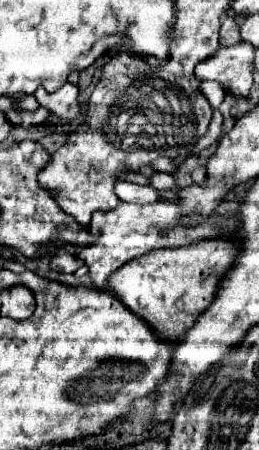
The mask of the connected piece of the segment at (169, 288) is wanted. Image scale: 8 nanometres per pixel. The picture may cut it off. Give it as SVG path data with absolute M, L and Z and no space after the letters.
M209 239L183 249L159 249L117 269L107 287L129 311L151 323L157 337L171 343L181 341L205 307L211 305L221 277L237 253L239 245L233 239Z

